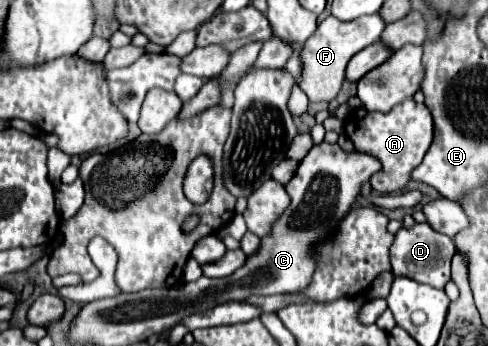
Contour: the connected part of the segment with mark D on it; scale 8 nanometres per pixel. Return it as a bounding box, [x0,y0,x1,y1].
[392,223,454,289]

